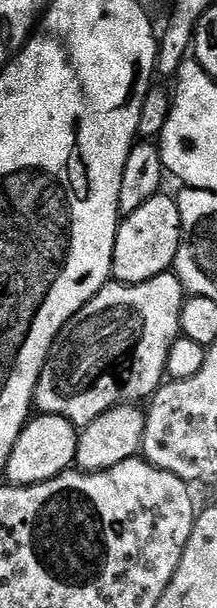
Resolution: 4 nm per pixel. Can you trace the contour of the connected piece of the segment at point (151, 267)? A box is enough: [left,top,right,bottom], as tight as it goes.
[111,192,181,286]

